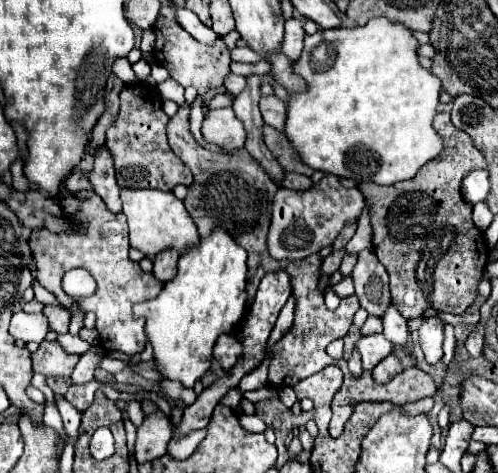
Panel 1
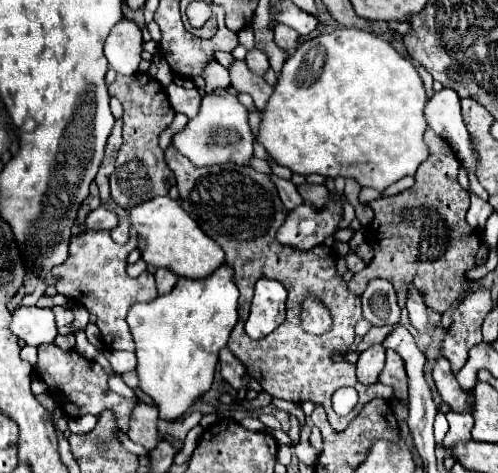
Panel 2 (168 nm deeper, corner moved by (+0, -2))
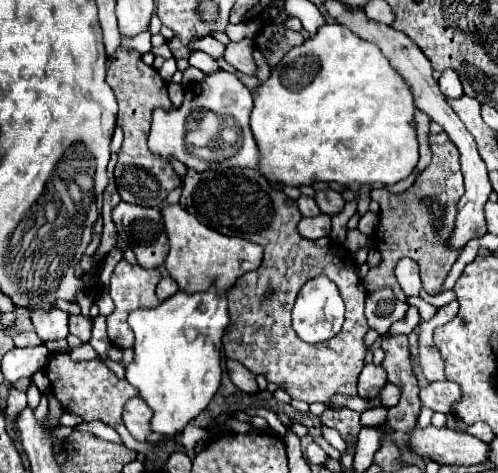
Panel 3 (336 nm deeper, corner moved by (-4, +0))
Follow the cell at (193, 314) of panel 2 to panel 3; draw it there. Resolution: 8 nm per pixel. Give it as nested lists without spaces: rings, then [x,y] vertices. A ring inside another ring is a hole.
[[[163,277],[157,285],[157,299],[163,301],[155,309],[135,309],[129,315],[129,325],[135,331],[133,361],[125,367],[125,379],[139,389],[139,397],[151,407],[151,429],[167,439],[177,439],[185,425],[193,421],[213,399],[221,381],[221,337],[229,325],[227,295],[217,295],[211,287],[203,293],[183,293],[171,277]]]

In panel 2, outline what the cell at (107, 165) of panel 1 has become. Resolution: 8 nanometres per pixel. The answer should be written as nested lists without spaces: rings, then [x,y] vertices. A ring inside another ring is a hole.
[[[113,199],[103,201],[103,203],[101,203],[101,207],[109,209],[111,213],[115,213],[115,215],[117,215],[119,225],[117,225],[115,229],[111,229],[111,237],[113,237],[117,243],[125,243],[125,241],[127,241],[127,237],[129,237],[129,219],[127,219],[127,211],[123,211],[117,203],[113,203]]]

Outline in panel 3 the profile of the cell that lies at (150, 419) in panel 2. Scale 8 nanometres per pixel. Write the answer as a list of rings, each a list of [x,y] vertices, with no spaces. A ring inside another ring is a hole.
[[[141,397],[129,399],[127,405],[123,407],[123,423],[137,441],[145,441],[147,435],[151,433],[149,421],[151,421],[149,405]]]

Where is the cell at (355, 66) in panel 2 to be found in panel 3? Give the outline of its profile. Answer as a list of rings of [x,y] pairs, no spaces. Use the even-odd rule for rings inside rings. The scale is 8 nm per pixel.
[[[323,25],[319,27],[319,31],[309,37],[303,45],[291,49],[291,53],[287,53],[283,57],[283,61],[271,69],[271,77],[261,83],[255,91],[253,91],[253,99],[255,99],[255,107],[251,111],[251,131],[255,137],[255,143],[259,147],[259,171],[265,175],[265,179],[269,183],[277,183],[277,185],[289,185],[289,187],[301,187],[301,185],[313,185],[317,181],[337,181],[341,185],[393,185],[405,177],[411,175],[411,171],[417,167],[419,161],[419,143],[415,137],[415,129],[409,125],[409,121],[413,119],[413,95],[409,85],[405,85],[403,79],[399,79],[399,73],[395,73],[395,69],[389,65],[389,61],[383,57],[381,49],[375,43],[363,41],[361,37],[357,37],[355,33],[351,33],[345,25]]]

